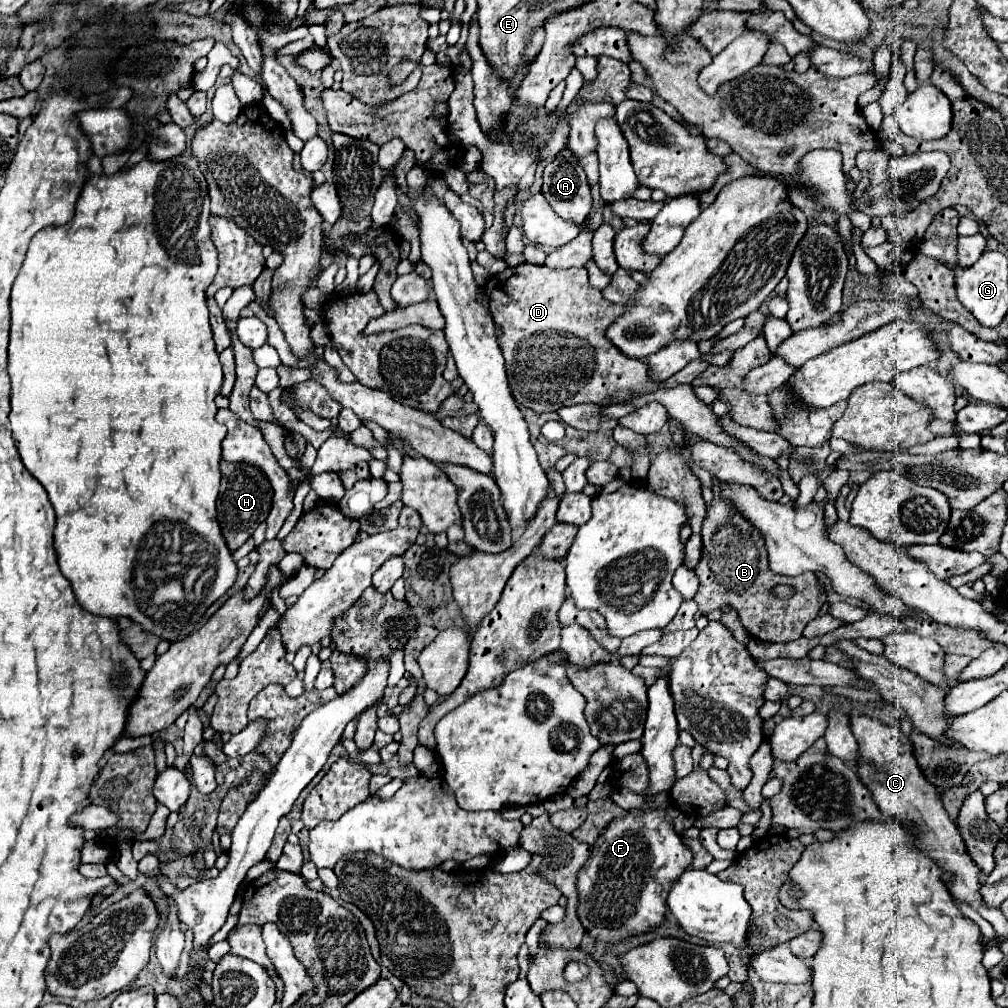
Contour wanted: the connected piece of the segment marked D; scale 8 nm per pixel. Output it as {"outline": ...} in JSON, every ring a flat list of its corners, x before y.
{"outline":[[522,263,492,275,482,287,488,299,494,325,502,329,500,347,506,359,506,375,514,399,536,413,552,413,576,403,608,401,620,389,642,389,646,385,660,385,650,381,642,359,622,357,622,353,604,337,604,329,624,313,624,305,610,303,602,293,588,283,586,269,550,269,546,265]]}

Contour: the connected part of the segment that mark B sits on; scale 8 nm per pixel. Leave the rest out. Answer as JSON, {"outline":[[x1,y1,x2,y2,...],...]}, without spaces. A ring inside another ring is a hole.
{"outline":[[712,477,712,493,714,501,712,505,708,505,702,523,702,557,694,567,700,579,698,591,694,595,698,611,702,615,708,615,710,611,728,605,740,615,744,629,760,641,788,643,798,639,804,627,818,617,820,607,826,601,826,591,818,585,814,573,804,573,796,577,772,573,768,567,768,553,760,531,720,497,720,481,716,477],[780,583,794,589,794,595,790,599,780,599,772,593,774,587]]}

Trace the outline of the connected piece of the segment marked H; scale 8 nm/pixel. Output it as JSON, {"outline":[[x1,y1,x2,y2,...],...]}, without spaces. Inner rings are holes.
{"outline":[[220,461,220,471,222,471,222,483,218,497,218,521,230,551,236,551,252,537,254,529,266,521,272,507,272,485,264,477,264,473,250,463]]}

